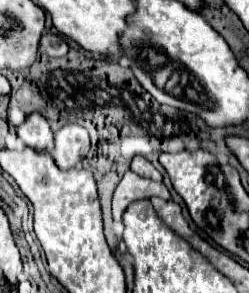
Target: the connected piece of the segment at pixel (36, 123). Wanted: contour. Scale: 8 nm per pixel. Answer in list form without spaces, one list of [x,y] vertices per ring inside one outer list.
[[[40,113],[28,115],[18,127],[16,127],[18,137],[32,147],[34,151],[46,151],[51,153],[54,149],[54,133],[48,125],[48,121]]]

